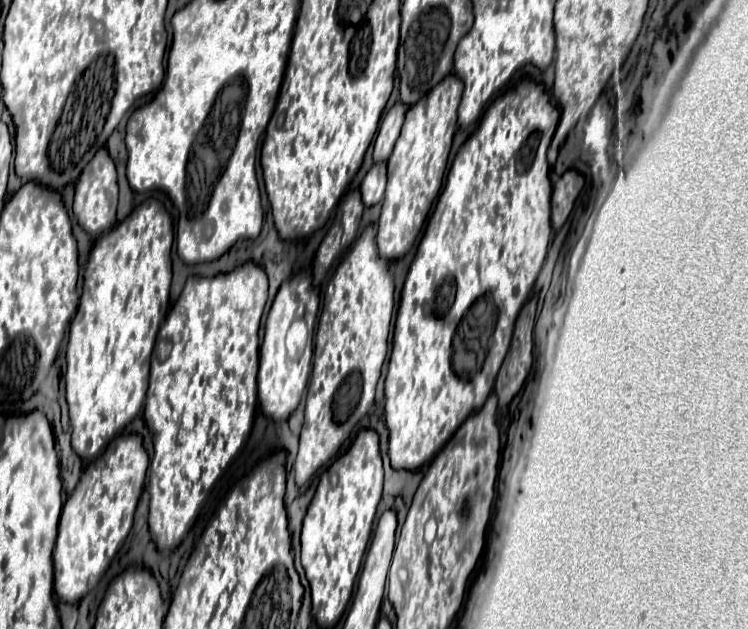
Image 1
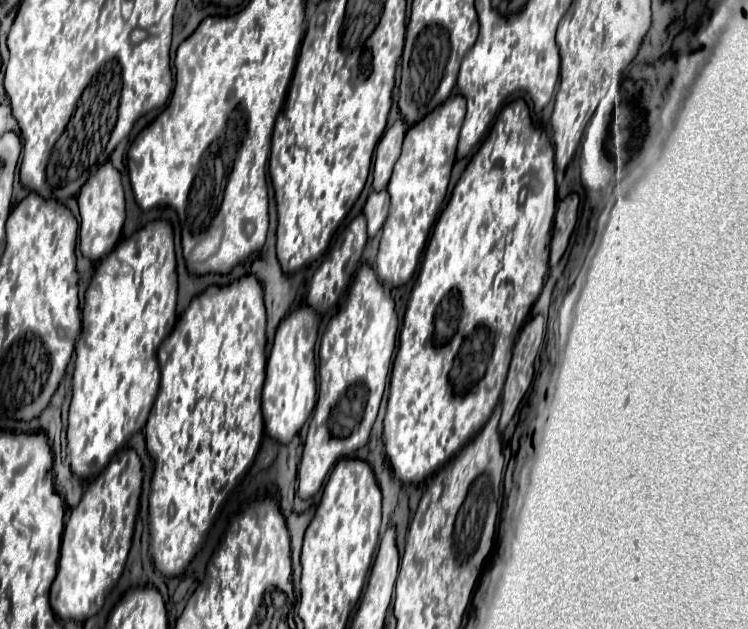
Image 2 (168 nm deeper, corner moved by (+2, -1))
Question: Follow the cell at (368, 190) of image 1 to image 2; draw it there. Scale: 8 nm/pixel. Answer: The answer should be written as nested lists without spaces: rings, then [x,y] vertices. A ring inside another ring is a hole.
[[[387,190],[371,192],[369,200],[367,200],[365,208],[363,208],[363,214],[367,218],[369,238],[373,238],[375,234],[381,232],[381,228],[385,224],[385,218],[389,214],[389,194],[387,194]]]

